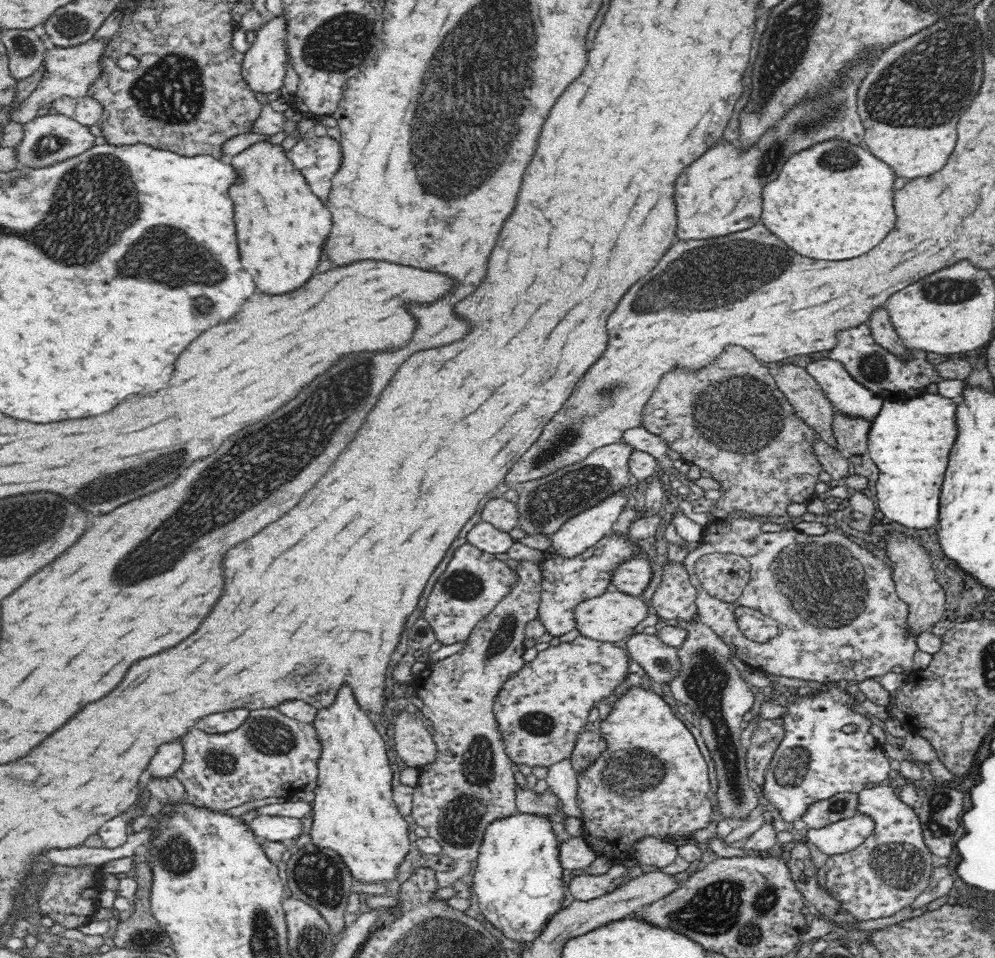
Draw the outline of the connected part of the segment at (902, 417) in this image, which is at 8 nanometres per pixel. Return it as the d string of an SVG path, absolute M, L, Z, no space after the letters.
M934 390L922 392L910 400L883 401L878 414L871 421L867 438L867 454L872 462L880 468L880 478L876 482L876 498L879 510L890 520L911 529L923 530L936 526L938 518L938 494L944 478L944 470L948 466L950 450L958 438L958 414L956 402L934 394Z

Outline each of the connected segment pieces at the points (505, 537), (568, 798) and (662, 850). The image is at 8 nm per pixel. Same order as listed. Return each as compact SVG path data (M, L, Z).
M482 520L468 532L467 539L468 544L492 555L507 552L514 542L506 531Z
M566 758L548 768L546 776L549 792L554 794L558 801L562 802L562 814L564 816L581 816L578 811L578 774L572 767L572 762Z
M642 838L638 844L634 844L634 850L636 850L634 858L638 862L660 870L674 864L679 855L676 845L655 838Z

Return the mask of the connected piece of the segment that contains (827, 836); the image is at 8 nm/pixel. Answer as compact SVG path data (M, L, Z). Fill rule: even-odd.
M864 815L845 818L817 829L805 829L805 840L828 857L846 854L860 846L874 828L874 821Z

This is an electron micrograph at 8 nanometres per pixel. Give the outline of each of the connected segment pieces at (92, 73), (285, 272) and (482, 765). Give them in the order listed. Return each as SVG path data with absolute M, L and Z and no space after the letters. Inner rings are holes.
M93 39L80 44L80 46L61 49L48 45L43 59L43 62L46 63L46 76L42 78L40 86L9 113L9 119L14 124L26 124L34 118L38 118L40 108L50 106L52 102L61 96L71 96L77 99L86 97L88 87L98 78L99 58L104 54L106 42L104 39Z
M262 140L227 159L238 171L240 178L238 186L230 190L230 196L234 198L234 222L236 222L240 260L244 270L252 274L256 288L272 296L294 292L314 276L314 270L322 260L320 250L324 250L324 244L332 230L330 212L322 206L322 202L318 202L318 198L314 198L306 179L291 165L285 154L281 145Z
M518 560L515 581L493 611L475 624L462 650L429 664L412 683L424 704L420 715L429 724L436 746L434 762L417 768L412 816L453 859L454 870L438 878L442 887L475 868L486 829L493 822L520 814L517 783L499 738L493 702L502 683L526 666L521 657L526 649L525 630L538 616L542 564L540 560Z

